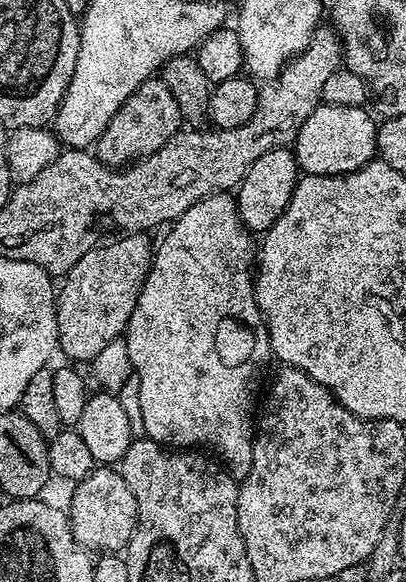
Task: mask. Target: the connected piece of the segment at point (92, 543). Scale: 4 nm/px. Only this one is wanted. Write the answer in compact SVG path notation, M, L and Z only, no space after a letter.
M96 467L85 479L76 483L68 511L71 533L84 551L115 554L126 549L136 526L137 502L122 475L112 467Z

